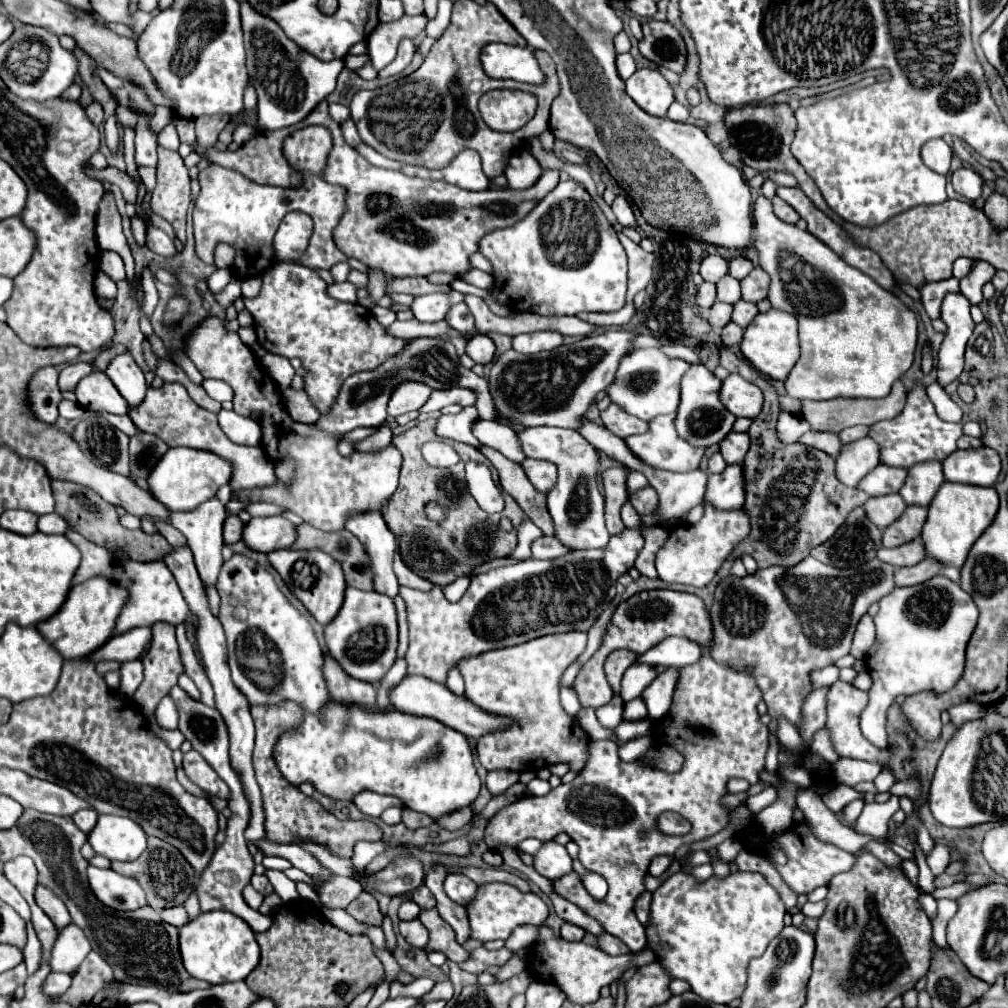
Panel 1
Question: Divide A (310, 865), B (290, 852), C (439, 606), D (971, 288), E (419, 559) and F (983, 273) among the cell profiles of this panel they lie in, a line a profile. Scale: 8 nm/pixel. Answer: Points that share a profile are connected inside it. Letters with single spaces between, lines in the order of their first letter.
A B
C
D F
E

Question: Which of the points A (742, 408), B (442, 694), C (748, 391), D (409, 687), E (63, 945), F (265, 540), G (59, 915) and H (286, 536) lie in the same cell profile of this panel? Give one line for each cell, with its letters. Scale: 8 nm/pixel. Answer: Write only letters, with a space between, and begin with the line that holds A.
A C
B D
E
F H
G

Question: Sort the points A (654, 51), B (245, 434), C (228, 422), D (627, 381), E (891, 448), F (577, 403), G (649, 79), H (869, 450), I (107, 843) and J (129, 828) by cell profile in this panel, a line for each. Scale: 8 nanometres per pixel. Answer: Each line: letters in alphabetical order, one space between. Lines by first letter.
A
B C
D
E
F
G
H
I J

